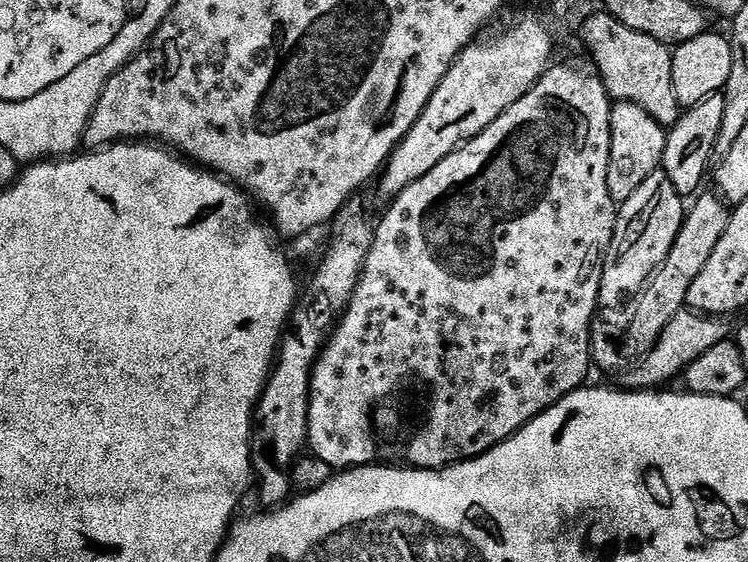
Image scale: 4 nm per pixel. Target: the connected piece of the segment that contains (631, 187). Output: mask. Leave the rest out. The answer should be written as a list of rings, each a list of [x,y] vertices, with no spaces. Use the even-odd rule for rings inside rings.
[[[616,102],[610,114],[610,166],[606,174],[606,182],[610,186],[610,198],[618,206],[625,204],[632,195],[650,178],[650,174],[661,171],[664,163],[664,151],[668,134],[665,125],[654,122],[642,106],[634,106],[634,102]]]

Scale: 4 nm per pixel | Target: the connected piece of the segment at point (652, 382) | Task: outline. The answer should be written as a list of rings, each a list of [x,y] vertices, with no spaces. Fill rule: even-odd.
[[[689,307],[683,308],[660,335],[660,341],[646,354],[639,364],[629,367],[623,373],[623,387],[628,390],[656,390],[668,386],[672,379],[683,377],[685,370],[694,362],[694,358],[702,358],[706,350],[718,346],[718,342],[729,339],[729,321],[723,316],[701,314]]]

